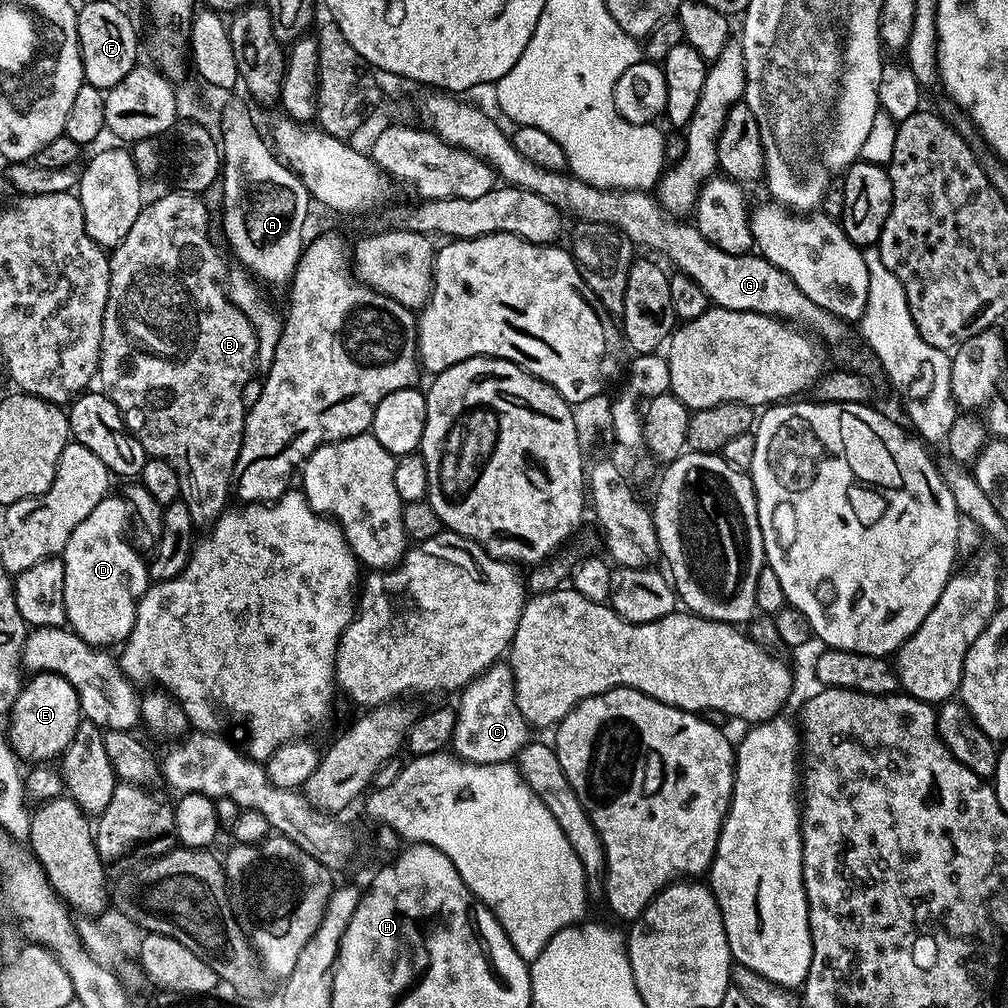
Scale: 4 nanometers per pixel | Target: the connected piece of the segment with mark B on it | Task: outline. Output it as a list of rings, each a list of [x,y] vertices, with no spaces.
[[[177,190],[168,192],[157,198],[153,204],[145,203],[140,209],[138,218],[134,218],[134,226],[130,226],[130,234],[122,238],[118,247],[111,249],[108,261],[108,297],[104,311],[104,325],[102,326],[102,342],[100,343],[100,367],[98,369],[98,388],[104,395],[118,406],[126,426],[142,442],[144,451],[149,457],[164,460],[174,466],[174,474],[178,474],[180,499],[183,500],[186,510],[190,510],[190,518],[197,529],[208,530],[215,524],[219,516],[223,516],[229,507],[230,487],[234,462],[238,458],[238,450],[242,446],[244,437],[244,418],[246,415],[246,400],[244,404],[244,387],[252,376],[252,368],[256,362],[256,331],[252,324],[242,314],[242,310],[232,300],[231,295],[224,293],[224,283],[228,280],[228,264],[222,253],[216,249],[214,241],[208,237],[208,208],[203,204],[201,197],[195,192]]]

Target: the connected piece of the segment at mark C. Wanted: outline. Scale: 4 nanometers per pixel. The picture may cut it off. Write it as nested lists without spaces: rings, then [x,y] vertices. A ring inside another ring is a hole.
[[[507,663],[491,664],[459,693],[460,705],[455,705],[456,725],[450,748],[462,761],[470,764],[502,764],[511,761],[529,743],[529,725],[516,709],[516,691],[512,686],[512,670]]]

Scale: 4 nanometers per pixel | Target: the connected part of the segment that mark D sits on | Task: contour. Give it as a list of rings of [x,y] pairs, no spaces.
[[[109,494],[90,510],[90,515],[78,526],[74,526],[74,534],[70,534],[70,542],[66,542],[62,559],[64,561],[64,597],[66,598],[67,627],[77,632],[87,644],[97,646],[123,645],[132,633],[136,621],[136,606],[144,591],[150,587],[150,568],[142,557],[136,553],[134,545],[128,541],[128,519],[134,513],[123,495]]]

